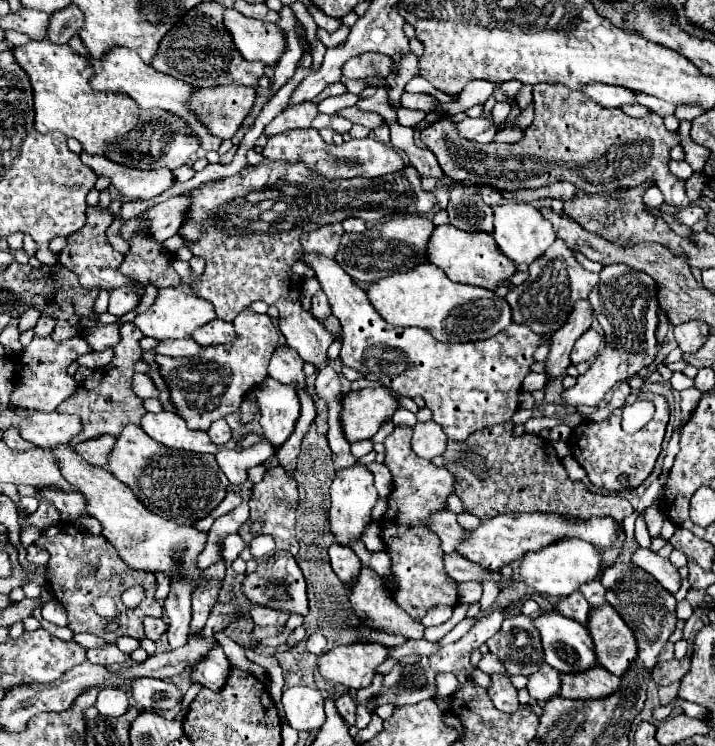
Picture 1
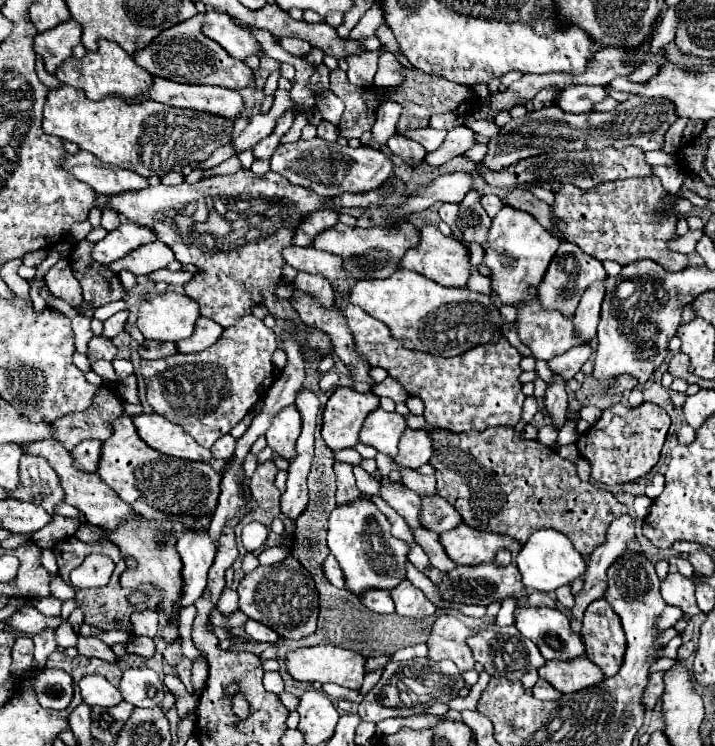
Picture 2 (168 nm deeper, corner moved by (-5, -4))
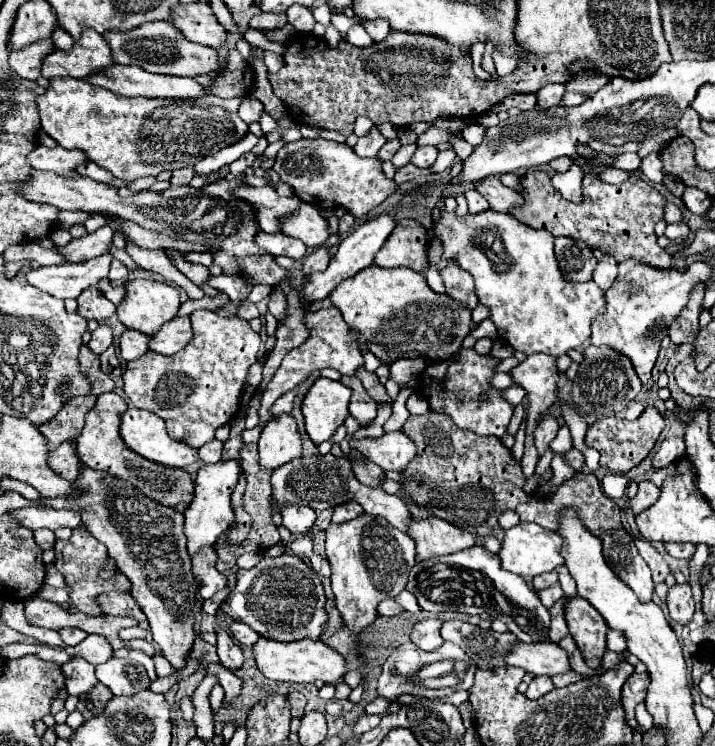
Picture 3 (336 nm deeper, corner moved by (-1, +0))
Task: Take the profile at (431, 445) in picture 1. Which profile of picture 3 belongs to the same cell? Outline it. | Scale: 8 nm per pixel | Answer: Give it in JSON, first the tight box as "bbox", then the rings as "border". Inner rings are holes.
{"bbox":[350,430,416,470],"border":[[[400,430],[388,432],[380,438],[352,440],[350,446],[362,452],[370,462],[378,464],[382,470],[404,470],[406,464],[416,456],[416,446]]]}

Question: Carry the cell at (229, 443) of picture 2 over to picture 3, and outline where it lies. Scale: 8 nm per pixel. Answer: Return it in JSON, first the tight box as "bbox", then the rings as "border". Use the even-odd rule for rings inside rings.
{"bbox":[198,440,222,464],"border":[[[212,440],[212,442],[208,442],[208,444],[204,444],[204,446],[200,446],[198,448],[198,456],[200,456],[200,460],[204,462],[204,464],[214,464],[214,462],[218,462],[220,458],[222,458],[222,442],[218,442],[218,440]]]}

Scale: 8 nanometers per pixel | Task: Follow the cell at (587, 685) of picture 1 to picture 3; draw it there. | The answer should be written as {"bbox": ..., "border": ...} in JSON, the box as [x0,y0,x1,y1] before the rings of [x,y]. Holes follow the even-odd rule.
{"bbox":[504,642,570,676],"border":[[[516,642],[514,648],[506,654],[504,662],[508,666],[520,666],[536,676],[554,676],[570,670],[566,652],[552,642]]]}

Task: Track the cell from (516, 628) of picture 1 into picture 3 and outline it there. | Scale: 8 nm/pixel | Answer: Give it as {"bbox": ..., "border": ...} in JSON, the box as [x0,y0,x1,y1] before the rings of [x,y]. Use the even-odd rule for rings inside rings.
{"bbox":[440,620,516,668],"border":[[[450,620],[442,624],[440,636],[450,640],[466,650],[470,660],[474,660],[480,668],[504,666],[502,658],[506,658],[506,650],[514,646],[516,638],[512,634],[498,634],[494,630],[480,630],[474,624]]]}

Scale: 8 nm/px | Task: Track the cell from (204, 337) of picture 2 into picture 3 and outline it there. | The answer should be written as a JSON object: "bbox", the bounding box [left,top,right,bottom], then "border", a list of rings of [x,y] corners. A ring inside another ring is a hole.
{"bbox":[148,316,192,356],"border":[[[188,316],[172,318],[154,336],[150,336],[148,350],[164,354],[164,356],[172,356],[174,352],[182,350],[182,346],[186,346],[190,342],[190,336],[192,336],[190,318]]]}

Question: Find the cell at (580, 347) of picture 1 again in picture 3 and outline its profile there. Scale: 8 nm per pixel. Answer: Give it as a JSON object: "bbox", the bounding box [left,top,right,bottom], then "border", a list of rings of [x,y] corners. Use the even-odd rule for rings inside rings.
{"bbox":[510,354,558,388],"border":[[[548,354],[528,356],[524,362],[520,362],[516,368],[510,370],[510,376],[514,384],[522,388],[524,386],[556,386],[558,382],[556,358],[550,358]]]}

